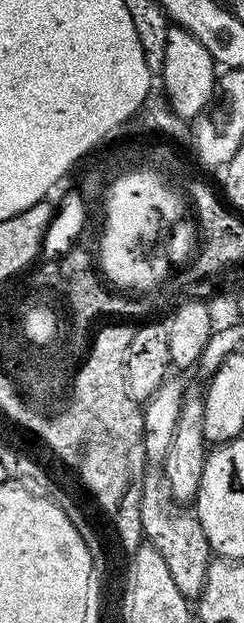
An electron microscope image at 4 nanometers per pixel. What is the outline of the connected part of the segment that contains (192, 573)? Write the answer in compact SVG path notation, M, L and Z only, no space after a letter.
M149 473L144 479L140 515L147 545L158 548L162 560L166 560L166 568L178 587L178 592L182 592L182 596L189 600L199 599L200 593L204 591L206 576L214 555L206 540L206 532L202 532L202 524L195 513L173 501L159 473Z

